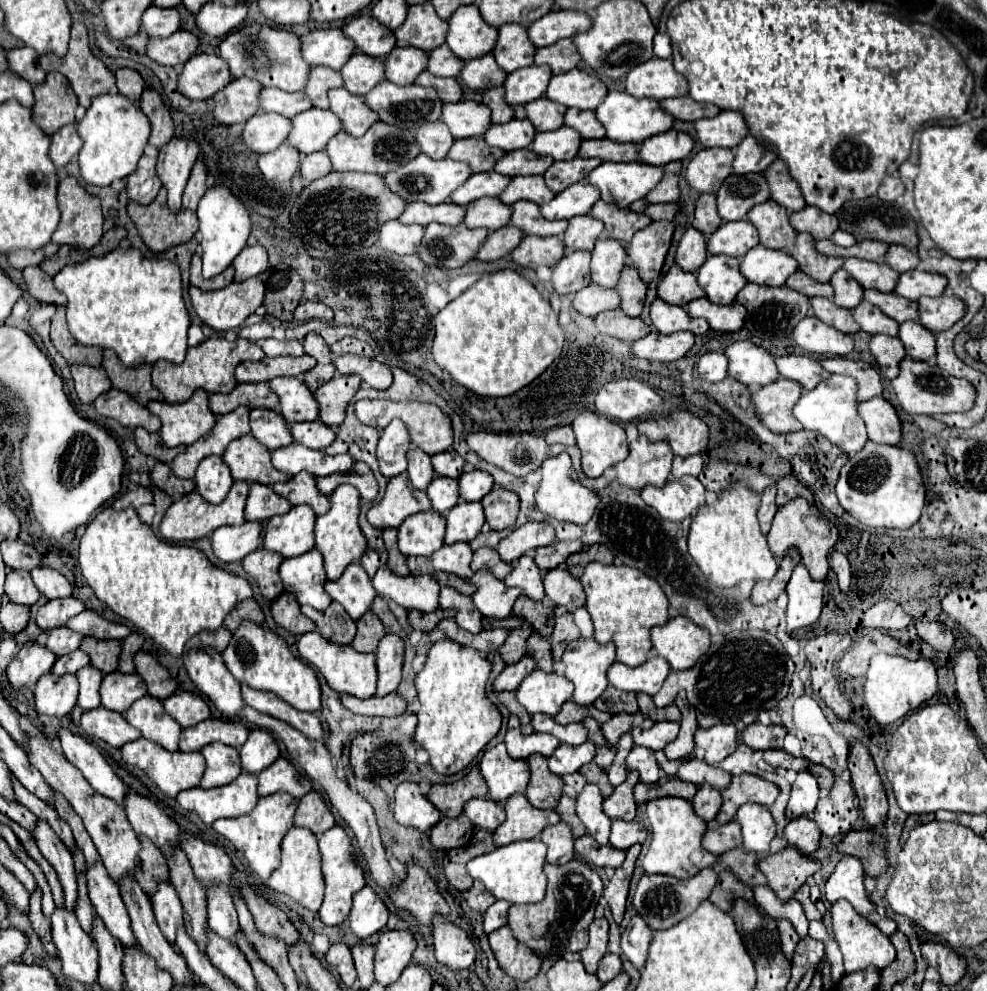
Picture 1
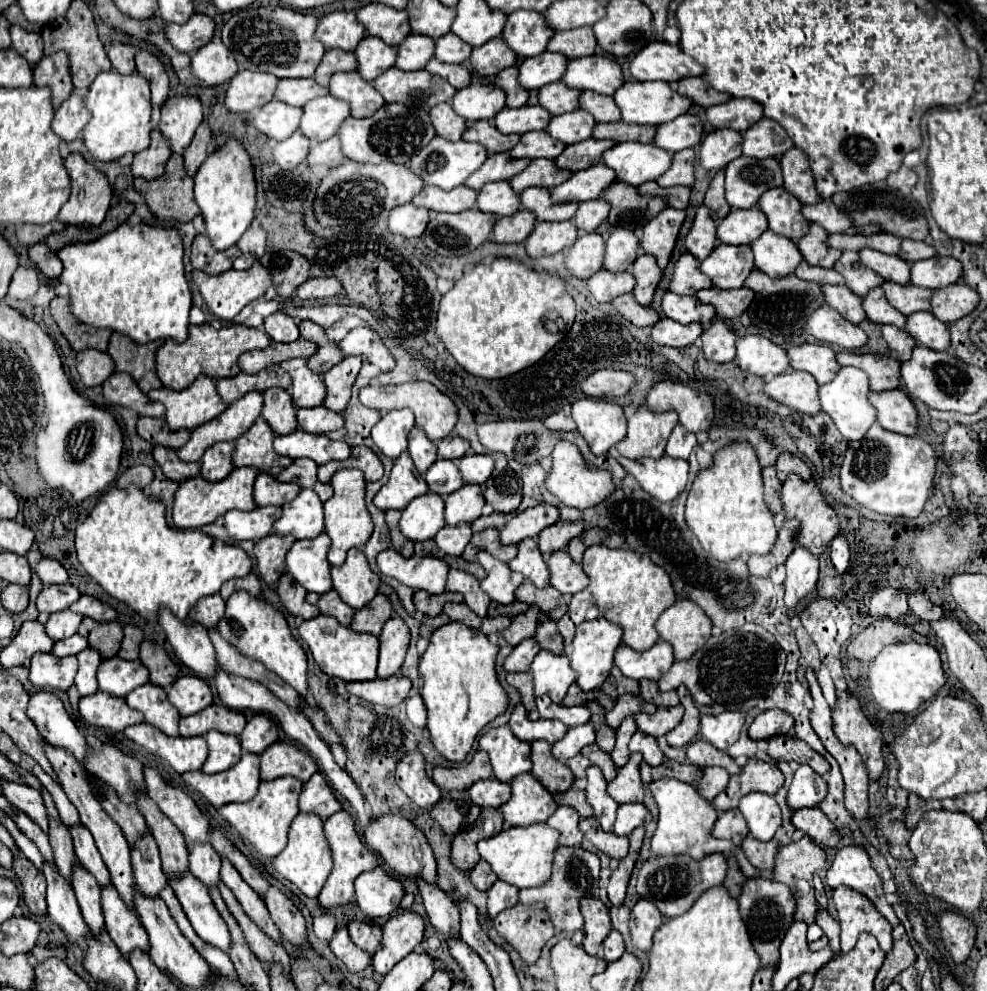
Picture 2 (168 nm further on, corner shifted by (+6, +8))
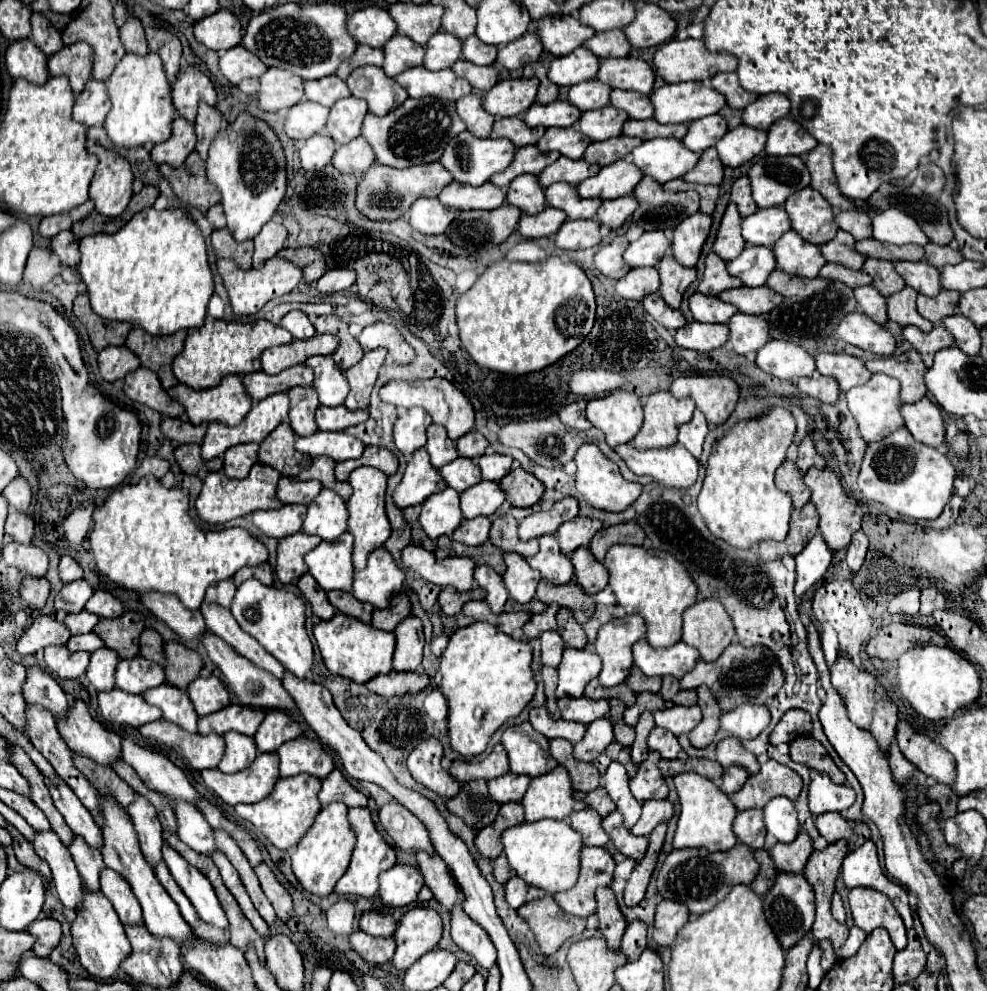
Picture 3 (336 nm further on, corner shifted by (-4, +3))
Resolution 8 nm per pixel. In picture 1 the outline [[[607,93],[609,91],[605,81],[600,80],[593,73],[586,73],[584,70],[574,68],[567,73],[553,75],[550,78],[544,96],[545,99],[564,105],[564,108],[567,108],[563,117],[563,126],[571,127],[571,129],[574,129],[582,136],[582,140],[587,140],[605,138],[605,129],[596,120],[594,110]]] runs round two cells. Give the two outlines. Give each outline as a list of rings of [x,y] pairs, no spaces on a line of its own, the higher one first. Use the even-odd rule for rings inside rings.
[[[574,68],[567,73],[553,75],[544,96],[545,99],[564,105],[564,108],[585,111],[595,110],[607,93],[605,81],[593,73]]]
[[[567,109],[563,117],[563,126],[577,131],[582,140],[605,138],[605,129],[596,120],[594,110]]]

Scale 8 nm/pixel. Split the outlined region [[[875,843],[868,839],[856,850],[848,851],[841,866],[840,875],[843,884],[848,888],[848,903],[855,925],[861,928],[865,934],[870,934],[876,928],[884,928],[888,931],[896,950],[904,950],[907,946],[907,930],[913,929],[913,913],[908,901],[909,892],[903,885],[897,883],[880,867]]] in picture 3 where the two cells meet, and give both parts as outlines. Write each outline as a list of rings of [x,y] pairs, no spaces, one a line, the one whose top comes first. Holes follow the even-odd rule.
[[[868,839],[856,850],[846,853],[840,871],[843,884],[848,890],[871,888],[888,896],[897,914],[902,917],[904,927],[907,930],[913,929],[914,911],[908,904],[909,892],[882,870],[874,844]]]
[[[863,887],[849,890],[847,895],[850,912],[858,928],[867,935],[876,928],[884,928],[896,950],[904,950],[907,946],[907,928],[888,896]]]

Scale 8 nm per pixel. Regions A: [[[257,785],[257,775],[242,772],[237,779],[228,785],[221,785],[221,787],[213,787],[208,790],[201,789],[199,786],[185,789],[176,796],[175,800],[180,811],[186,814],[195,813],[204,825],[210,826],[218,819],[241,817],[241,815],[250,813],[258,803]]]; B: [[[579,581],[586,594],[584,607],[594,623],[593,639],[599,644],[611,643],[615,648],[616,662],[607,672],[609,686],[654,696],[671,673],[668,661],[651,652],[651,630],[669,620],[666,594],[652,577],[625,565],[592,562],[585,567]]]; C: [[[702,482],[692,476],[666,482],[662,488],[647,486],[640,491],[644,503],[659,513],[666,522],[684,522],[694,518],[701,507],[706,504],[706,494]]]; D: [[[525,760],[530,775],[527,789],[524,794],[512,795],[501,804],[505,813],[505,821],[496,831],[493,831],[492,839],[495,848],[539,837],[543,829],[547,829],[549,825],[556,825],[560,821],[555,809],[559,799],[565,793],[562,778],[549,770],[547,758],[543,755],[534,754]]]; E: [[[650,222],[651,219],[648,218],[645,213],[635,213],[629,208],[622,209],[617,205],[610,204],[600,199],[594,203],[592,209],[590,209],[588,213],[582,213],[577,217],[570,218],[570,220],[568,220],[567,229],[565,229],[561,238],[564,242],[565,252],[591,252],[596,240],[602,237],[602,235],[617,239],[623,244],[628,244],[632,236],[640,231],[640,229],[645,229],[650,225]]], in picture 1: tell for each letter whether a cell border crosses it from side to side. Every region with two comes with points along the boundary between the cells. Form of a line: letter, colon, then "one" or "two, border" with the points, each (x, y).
A: one
B: two, border (651, 654), (637, 666), (629, 666), (618, 660), (616, 661)
C: one
D: two, border (524, 794), (537, 808), (554, 810)
E: two, border (587, 213), (601, 222), (604, 227), (604, 234)

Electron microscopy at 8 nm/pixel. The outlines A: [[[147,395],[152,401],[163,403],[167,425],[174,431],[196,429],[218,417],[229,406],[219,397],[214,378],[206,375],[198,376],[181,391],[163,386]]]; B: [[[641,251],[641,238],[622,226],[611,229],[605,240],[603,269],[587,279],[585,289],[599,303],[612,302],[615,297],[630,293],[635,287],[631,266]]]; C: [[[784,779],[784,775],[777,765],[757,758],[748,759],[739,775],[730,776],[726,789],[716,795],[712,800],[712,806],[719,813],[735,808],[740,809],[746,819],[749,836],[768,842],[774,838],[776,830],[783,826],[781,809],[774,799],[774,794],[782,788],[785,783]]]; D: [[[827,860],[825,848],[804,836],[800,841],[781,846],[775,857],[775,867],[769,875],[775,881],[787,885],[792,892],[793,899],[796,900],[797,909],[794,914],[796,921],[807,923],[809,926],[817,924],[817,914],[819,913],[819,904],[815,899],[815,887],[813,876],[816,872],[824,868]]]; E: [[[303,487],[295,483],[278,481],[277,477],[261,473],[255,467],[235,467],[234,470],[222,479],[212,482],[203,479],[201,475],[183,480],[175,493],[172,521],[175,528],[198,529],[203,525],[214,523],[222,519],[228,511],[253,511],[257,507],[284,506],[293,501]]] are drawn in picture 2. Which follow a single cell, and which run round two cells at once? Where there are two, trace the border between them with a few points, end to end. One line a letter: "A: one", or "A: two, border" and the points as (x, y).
A: one
B: two, border (603, 268), (610, 271), (630, 270)
C: two, border (773, 796), (761, 791), (747, 792), (738, 801), (737, 807)
D: one
E: two, border (259, 472), (253, 482), (252, 491), (256, 505)

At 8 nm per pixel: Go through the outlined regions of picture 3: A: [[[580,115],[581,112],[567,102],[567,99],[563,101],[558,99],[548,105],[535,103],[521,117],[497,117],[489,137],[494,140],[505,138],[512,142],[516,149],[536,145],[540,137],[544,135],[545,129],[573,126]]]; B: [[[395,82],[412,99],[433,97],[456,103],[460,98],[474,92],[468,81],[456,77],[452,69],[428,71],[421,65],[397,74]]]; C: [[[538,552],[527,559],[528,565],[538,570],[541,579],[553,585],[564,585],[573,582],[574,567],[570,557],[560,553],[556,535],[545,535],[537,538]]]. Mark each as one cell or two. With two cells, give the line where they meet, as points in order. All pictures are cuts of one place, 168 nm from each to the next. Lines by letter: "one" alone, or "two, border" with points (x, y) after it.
A: two, border (521, 117), (522, 121), (532, 128), (539, 126), (545, 128)
B: one
C: one

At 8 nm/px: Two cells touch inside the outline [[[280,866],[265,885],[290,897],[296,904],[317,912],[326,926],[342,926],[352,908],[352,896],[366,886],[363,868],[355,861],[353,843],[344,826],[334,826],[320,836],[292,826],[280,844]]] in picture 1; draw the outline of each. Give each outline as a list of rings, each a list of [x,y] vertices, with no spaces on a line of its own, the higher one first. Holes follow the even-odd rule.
[[[292,826],[280,844],[280,866],[265,881],[265,885],[271,890],[290,897],[296,904],[313,912],[320,910],[325,894],[318,839],[319,836],[314,835],[310,830]]]
[[[334,826],[319,836],[321,870],[325,882],[325,894],[320,910],[320,921],[326,926],[342,926],[352,908],[352,896],[366,886],[363,868],[355,861],[353,843],[344,826]]]

